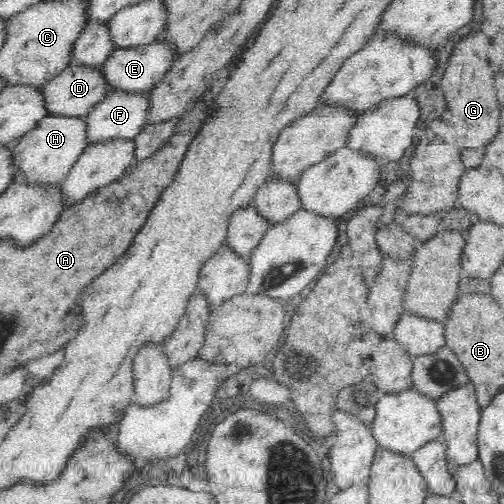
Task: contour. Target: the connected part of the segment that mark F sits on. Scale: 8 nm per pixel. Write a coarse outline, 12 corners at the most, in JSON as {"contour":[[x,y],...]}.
{"contour":[[108,92],[84,116],[85,144],[133,139],[145,93]]}

